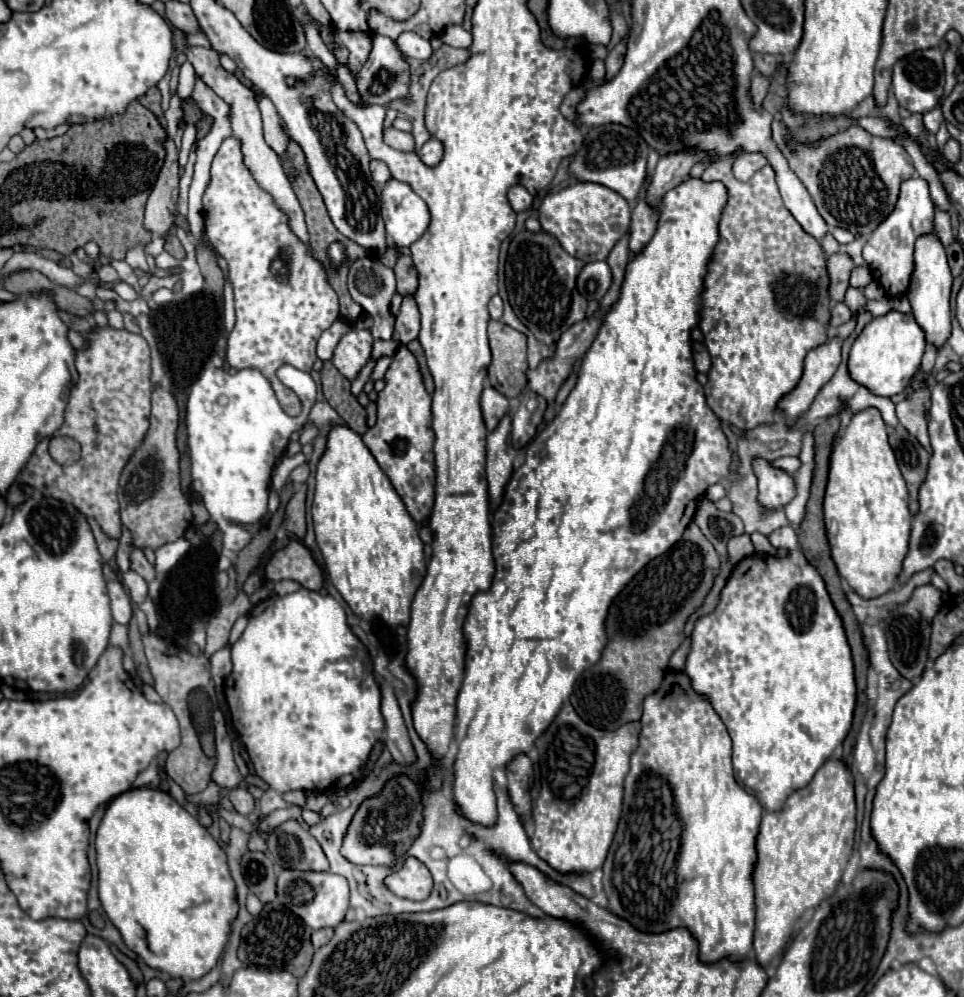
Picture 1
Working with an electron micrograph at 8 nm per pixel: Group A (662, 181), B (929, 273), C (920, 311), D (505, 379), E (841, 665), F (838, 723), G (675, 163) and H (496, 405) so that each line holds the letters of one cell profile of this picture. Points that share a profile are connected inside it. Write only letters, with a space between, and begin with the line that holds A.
A G
B C
D
E F
H

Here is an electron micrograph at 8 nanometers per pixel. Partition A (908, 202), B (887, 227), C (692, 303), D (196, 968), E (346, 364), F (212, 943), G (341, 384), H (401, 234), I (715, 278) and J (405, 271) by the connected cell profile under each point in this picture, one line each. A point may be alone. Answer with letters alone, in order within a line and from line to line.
A B
C
D F
E
G
H
I
J

